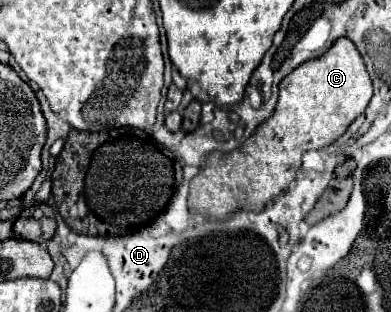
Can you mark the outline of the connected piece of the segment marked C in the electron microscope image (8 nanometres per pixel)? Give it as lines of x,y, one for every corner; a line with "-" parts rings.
348,37
336,39
324,55
316,59
308,59
302,65
298,65
290,75
286,75
280,81
278,87
280,87
280,97
274,113
264,123
258,125
258,129
250,135
250,139
246,139
236,151
230,153
212,151
208,155
206,165
190,181
190,197
188,197
190,209
200,211
212,219
226,219
228,215
240,209
262,211
268,199
280,195
294,181
296,171
300,169
300,153
310,149
322,149
332,141
336,141
346,131
346,127
366,109
372,97
370,75
366,71
362,55
358,53
356,45

